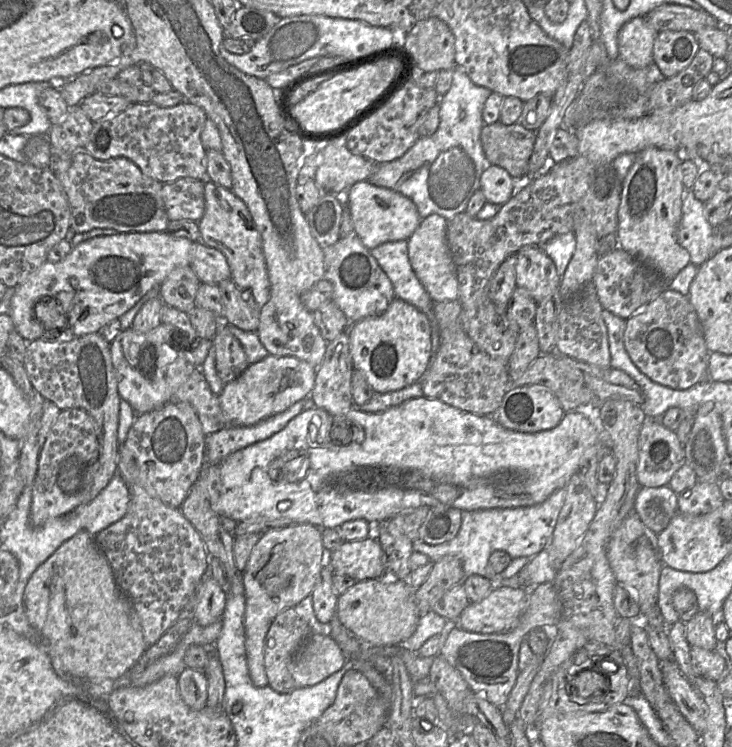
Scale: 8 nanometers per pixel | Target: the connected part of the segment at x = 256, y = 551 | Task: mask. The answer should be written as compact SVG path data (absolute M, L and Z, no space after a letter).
M308 523L268 530L253 547L243 571L243 583L246 598L246 656L249 675L255 686L269 685L264 665L264 649L272 622L283 610L294 608L311 595L325 562L326 550L322 543L322 529Z

